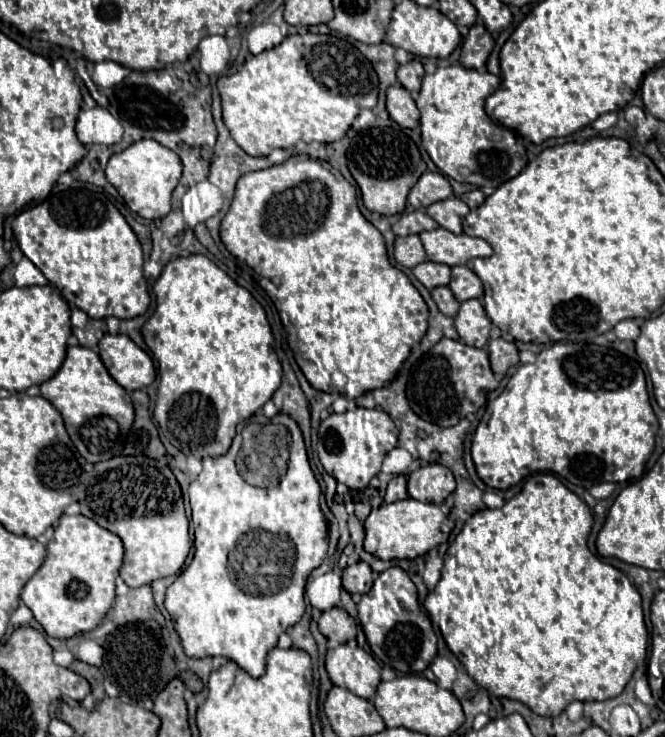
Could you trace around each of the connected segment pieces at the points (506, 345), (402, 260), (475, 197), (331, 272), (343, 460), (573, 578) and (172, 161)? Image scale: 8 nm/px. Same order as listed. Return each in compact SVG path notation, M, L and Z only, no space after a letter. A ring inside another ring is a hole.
M503 338L489 340L487 350L489 350L491 368L495 374L505 374L511 366L519 364L519 352L517 352L517 346L513 342L507 342Z
M417 234L397 238L395 240L395 252L393 252L393 256L395 256L395 260L401 266L407 266L407 268L415 268L417 264L427 260L427 254L425 254L423 244L421 244Z
M471 190L471 192L463 194L463 196L461 196L461 200L463 200L463 202L467 202L467 206L469 206L471 210L475 210L477 206L481 206L481 204L483 204L485 194L483 194L481 190Z
M297 154L297 156L291 156L287 162L283 162L279 166L271 166L267 170L243 174L243 178L239 178L239 182L237 182L237 190L235 190L235 198L231 202L231 208L225 214L225 218L221 220L221 240L223 240L225 248L238 261L255 272L253 273L254 280L266 291L279 311L281 322L283 322L283 326L287 330L287 342L289 342L289 346L293 350L293 356L295 356L301 372L305 374L309 384L313 388L321 390L321 392L331 394L335 390L335 392L347 396L347 398L359 398L361 394L365 394L369 390L387 386L395 378L395 374L403 366L403 362L407 360L407 356L411 352L411 346L415 342L419 342L427 332L429 308L427 308L425 300L421 298L419 290L409 282L409 278L389 262L387 250L385 250L385 240L383 240L381 232L361 214L361 210L357 206L355 186L349 184L343 178L341 172L333 170L331 166L327 166L321 160L309 158L305 154Z
M355 408L343 414L331 414L319 426L317 454L323 468L337 480L353 490L367 488L371 478L379 474L385 454L397 446L399 430L391 416L383 410Z
M538 472L527 479L521 492L515 498L511 498L509 502L505 502L503 508L479 510L465 522L463 530L459 532L455 542L445 552L445 564L441 570L439 584L429 592L427 600L425 600L425 610L431 618L431 622L439 626L443 640L447 642L451 652L463 662L469 676L489 694L519 700L519 702L527 704L539 716L559 716L565 710L565 706L573 700L581 700L581 702L609 700L609 698L619 696L623 692L625 684L631 680L633 672L647 659L647 638L649 636L647 636L647 628L645 628L645 620L643 620L641 596L621 570L617 570L609 564L603 564L597 556L593 556L589 552L587 536L591 532L591 526L593 526L593 514L591 514L589 506L577 494L567 490L565 484L555 474Z
M143 138L123 152L113 154L107 164L107 180L117 188L127 206L143 218L157 220L169 214L171 210L171 194L181 178L181 160L173 150L167 150L159 142L151 138Z

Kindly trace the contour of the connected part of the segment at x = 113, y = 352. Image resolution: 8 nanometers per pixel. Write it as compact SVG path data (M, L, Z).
M105 334L99 342L99 356L109 374L129 392L149 386L157 376L151 356L125 334Z

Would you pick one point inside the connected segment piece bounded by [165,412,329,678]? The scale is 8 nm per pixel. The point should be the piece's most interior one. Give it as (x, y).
(280, 535)

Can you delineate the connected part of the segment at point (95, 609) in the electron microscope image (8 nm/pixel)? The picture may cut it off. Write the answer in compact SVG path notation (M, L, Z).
M63 514L47 544L47 558L21 592L23 604L51 638L91 632L115 600L115 580L123 564L123 542L87 516Z

